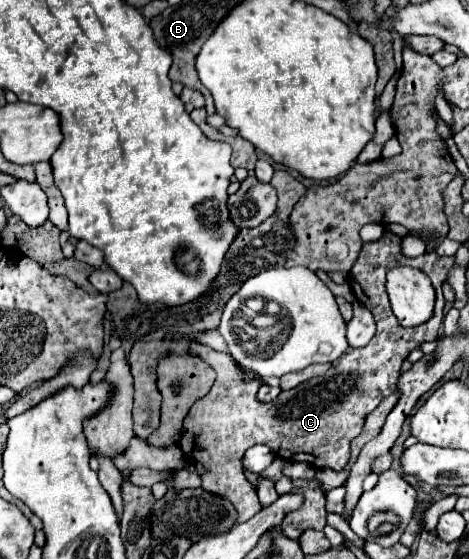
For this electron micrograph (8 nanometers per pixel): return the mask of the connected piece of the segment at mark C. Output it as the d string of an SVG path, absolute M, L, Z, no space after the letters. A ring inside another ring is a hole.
M385 233L379 241L365 243L357 263L349 273L349 283L355 297L373 313L377 323L377 335L359 349L347 349L325 375L313 377L291 391L281 391L271 403L261 403L257 399L257 379L245 379L239 365L233 361L229 353L215 351L201 343L185 343L185 341L137 341L129 355L129 367L135 377L135 405L133 405L133 431L139 437L149 437L159 427L159 409L161 409L161 393L157 389L157 361L167 355L193 355L211 365L217 373L217 379L211 391L191 405L181 431L177 445L183 455L195 463L205 467L201 475L203 489L227 497L237 513L239 523L251 519L259 509L257 497L233 497L233 493L243 493L249 487L241 457L243 453L257 445L269 445L277 457L285 461L305 461L315 463L315 467L343 469L349 461L349 445L361 433L365 417L385 399L389 393L397 391L397 379L401 375L401 363L409 355L411 349L419 347L423 341L435 341L439 333L439 325L443 321L445 299L441 293L441 283L447 279L447 271L453 265L453 257L439 257L437 253L425 253L417 259L407 259L401 255L399 247L401 237L393 233ZM409 265L417 267L433 281L437 301L433 317L417 327L405 329L397 323L391 313L387 291L385 291L385 273L391 267Z

